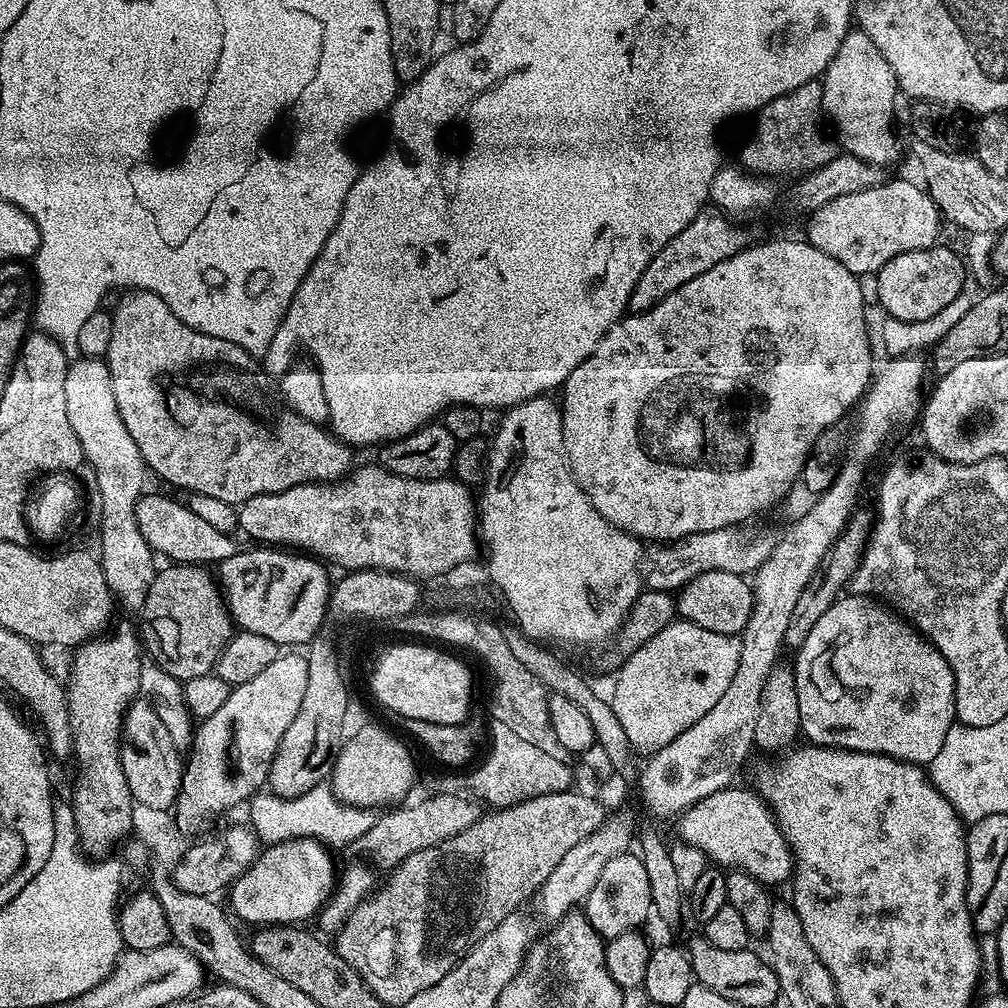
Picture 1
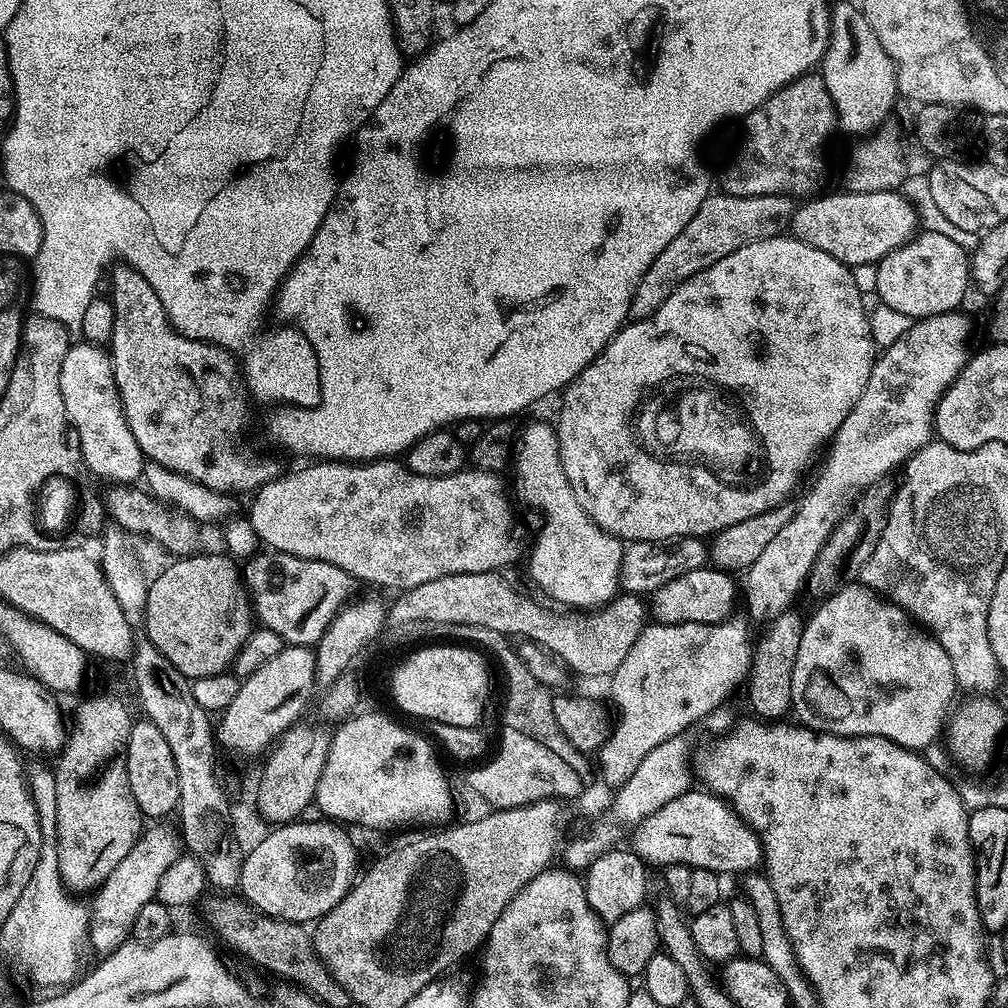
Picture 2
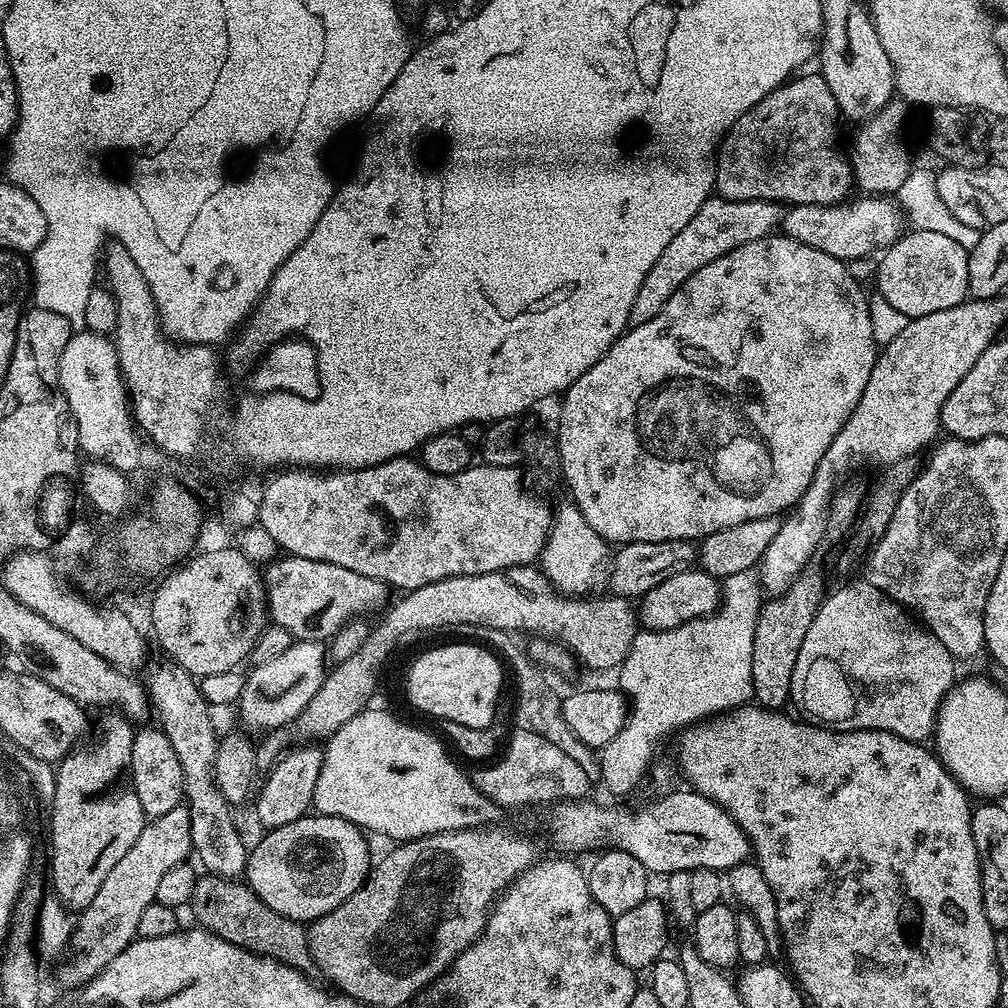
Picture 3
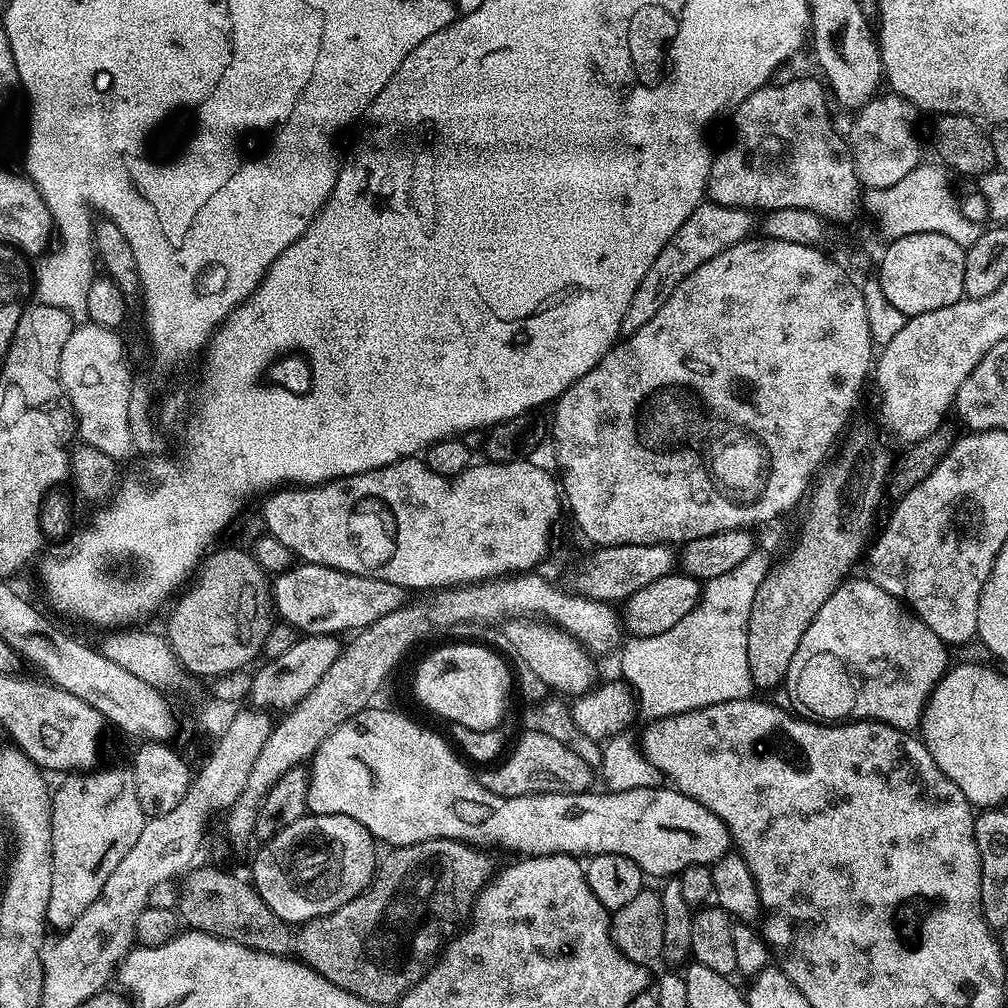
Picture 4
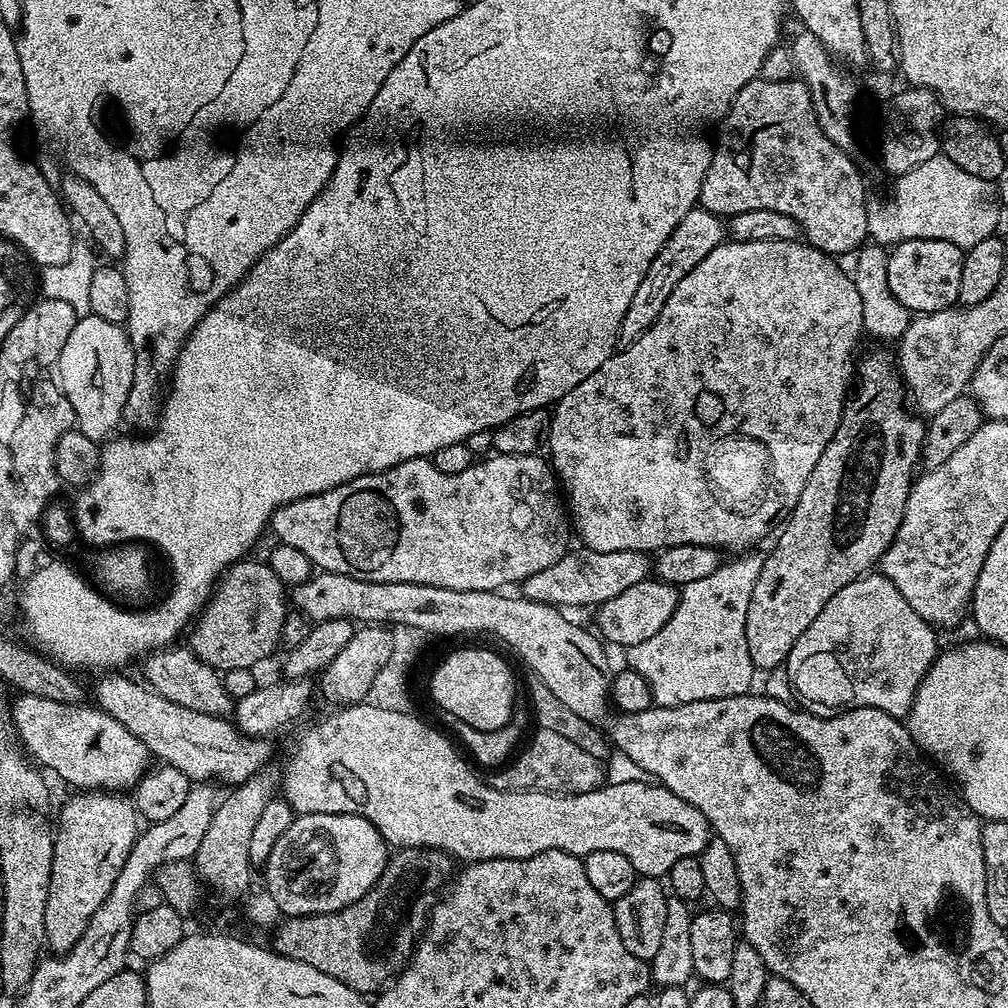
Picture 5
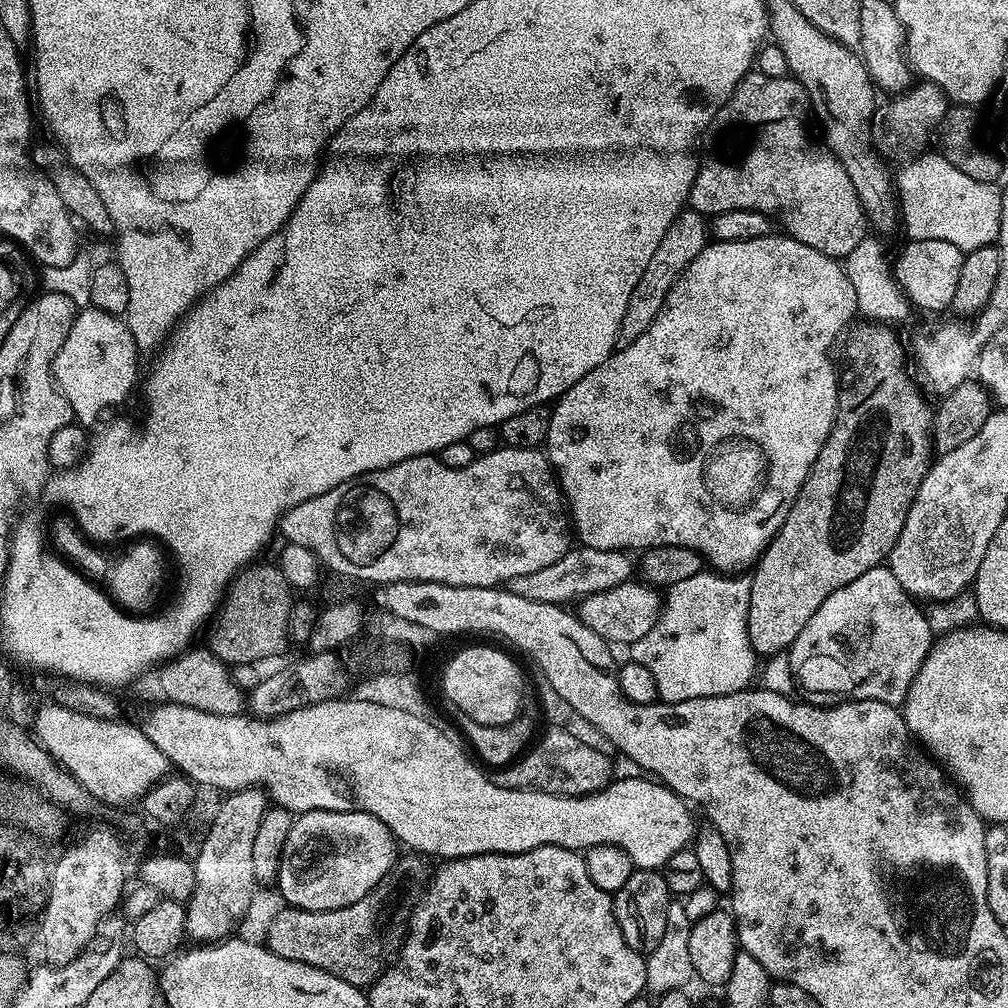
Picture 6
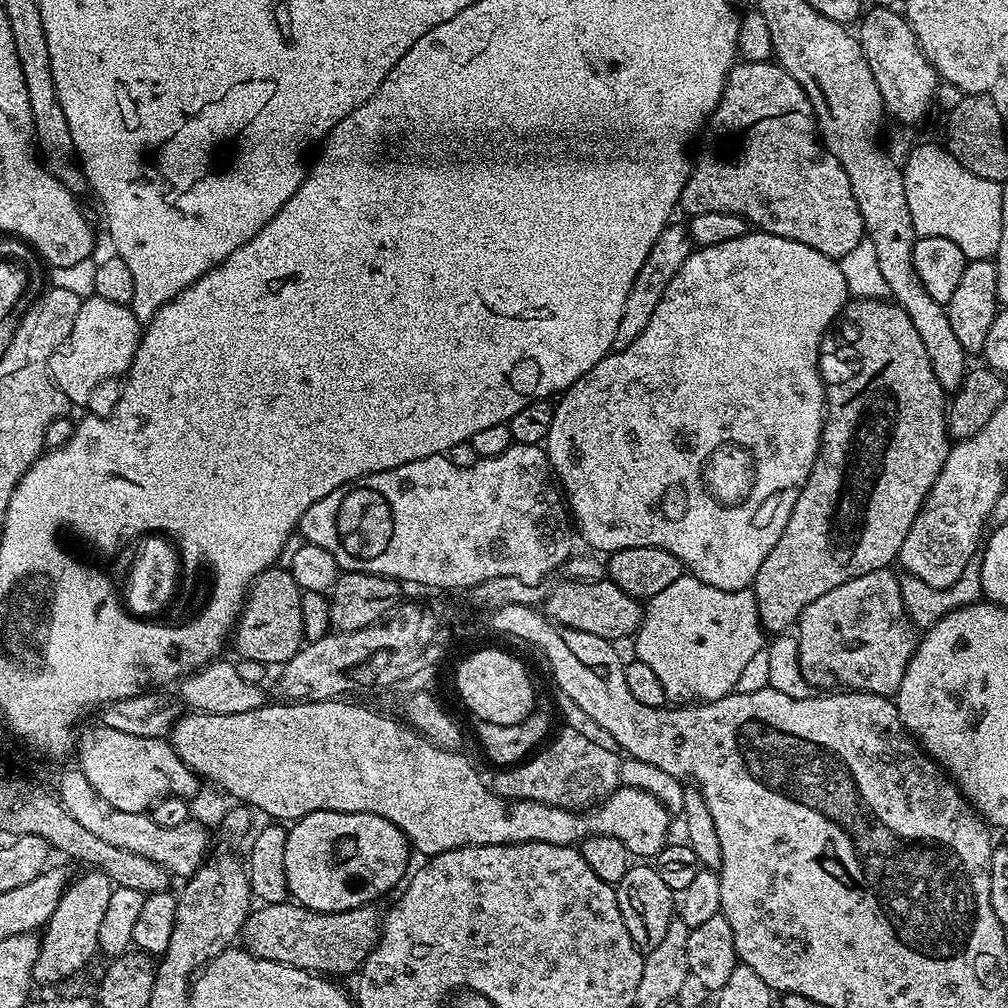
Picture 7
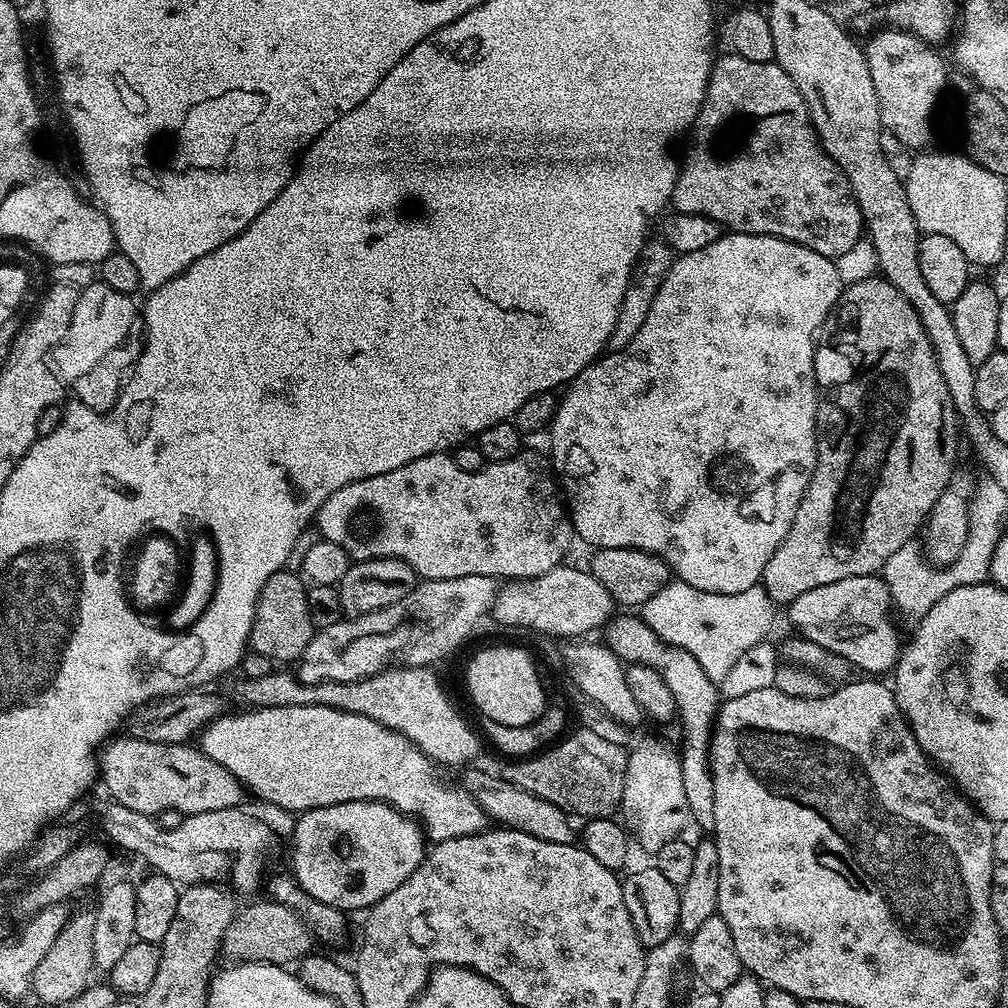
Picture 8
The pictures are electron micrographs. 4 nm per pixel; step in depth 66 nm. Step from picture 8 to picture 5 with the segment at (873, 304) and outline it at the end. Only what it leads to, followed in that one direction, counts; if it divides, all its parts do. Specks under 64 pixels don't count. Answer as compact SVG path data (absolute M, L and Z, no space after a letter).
M872 352L861 364L859 361L858 379L844 401L838 430L834 430L834 438L830 438L826 450L822 450L818 466L814 466L810 478L806 478L806 486L802 486L798 502L783 521L784 529L772 553L764 556L758 582L754 582L750 610L746 610L746 642L753 669L781 667L794 642L798 642L810 622L822 614L822 606L826 606L842 586L871 573L879 565L890 542L894 542L894 534L898 534L898 526L902 526L902 514L914 483L912 471L921 463L926 424L919 418L906 403L906 389L893 357L891 360L884 352Z

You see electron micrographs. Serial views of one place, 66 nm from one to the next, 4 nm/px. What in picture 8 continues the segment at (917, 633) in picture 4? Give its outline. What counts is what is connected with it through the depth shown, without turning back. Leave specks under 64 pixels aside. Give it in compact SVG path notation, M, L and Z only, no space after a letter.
M879 575L855 576L854 578L842 578L838 582L830 582L830 586L814 586L814 590L806 590L806 594L800 594L787 605L786 612L792 619L792 624L798 630L799 635L807 640L812 640L818 646L838 654L853 663L853 666L864 674L880 674L876 672L891 673L900 658L902 636L896 633L894 609L890 590L886 582Z

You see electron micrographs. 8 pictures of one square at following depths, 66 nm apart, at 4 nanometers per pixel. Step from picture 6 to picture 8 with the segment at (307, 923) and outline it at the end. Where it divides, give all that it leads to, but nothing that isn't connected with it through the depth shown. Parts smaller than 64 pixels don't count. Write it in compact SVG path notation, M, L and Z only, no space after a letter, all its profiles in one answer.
M265 900L266 902L258 902L250 905L248 908L244 907L237 913L235 919L232 920L230 926L226 930L226 934L221 940L221 955L226 956L231 963L245 963L245 964L278 964L281 966L291 965L290 962L299 962L304 959L305 956L309 955L313 951L312 944L314 945L314 937L311 932L308 931L308 926L300 921L298 914L294 914L293 911L289 910L288 907L282 906L280 903L273 900Z

